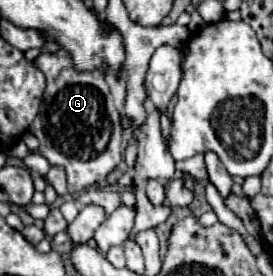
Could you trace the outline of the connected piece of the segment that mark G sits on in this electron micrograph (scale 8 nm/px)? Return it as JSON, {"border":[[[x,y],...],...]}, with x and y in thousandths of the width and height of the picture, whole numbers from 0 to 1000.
{"border":[[[231,188],[143,196],[121,232],[165,268],[172,319],[143,399],[150,457],[114,464],[114,478],[143,507],[143,558],[165,565],[187,601],[238,609],[253,703],[282,703],[341,667],[377,659],[385,638],[451,580],[443,420],[414,377],[414,348],[399,333],[385,275],[355,254],[267,254],[260,210]]]}

